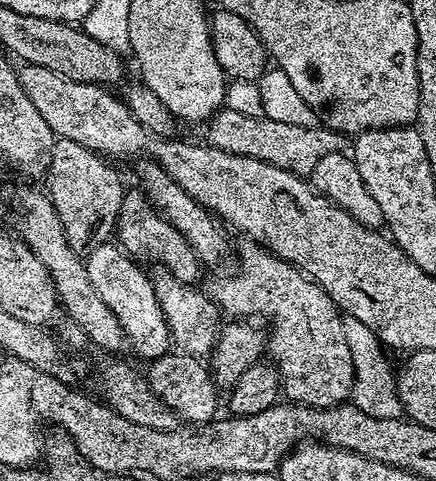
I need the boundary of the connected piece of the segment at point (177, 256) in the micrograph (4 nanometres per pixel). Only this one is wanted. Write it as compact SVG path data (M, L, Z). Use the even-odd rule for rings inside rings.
M125 190L120 212L116 217L116 231L119 246L123 247L133 259L145 261L149 259L153 265L167 268L174 278L185 284L195 284L200 275L202 262L196 250L188 244L188 239L174 225L167 223L155 209L143 190Z

